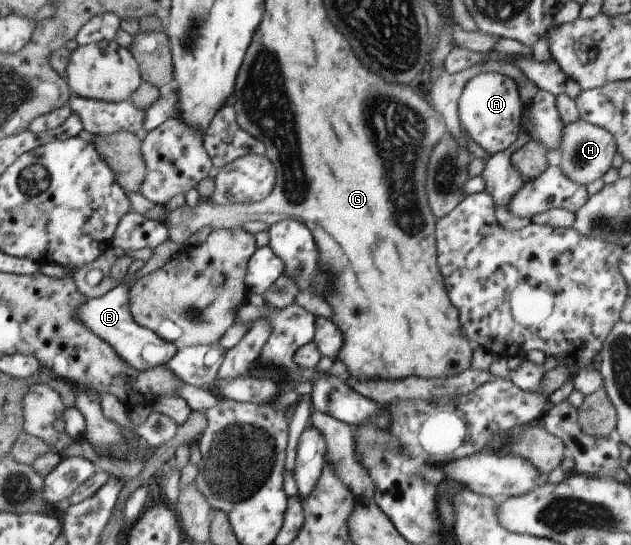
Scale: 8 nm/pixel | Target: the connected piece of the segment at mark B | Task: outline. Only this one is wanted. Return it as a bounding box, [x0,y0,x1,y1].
[78,284,178,371]

